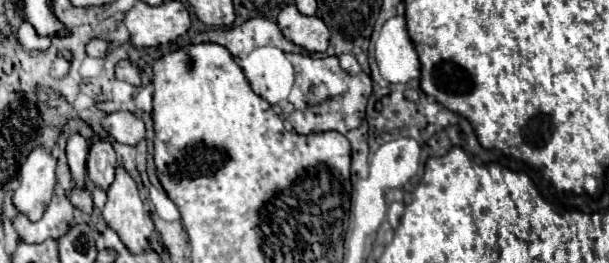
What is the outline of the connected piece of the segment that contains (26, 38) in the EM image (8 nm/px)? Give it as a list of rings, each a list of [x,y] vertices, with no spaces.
[[[20,24],[18,28],[18,40],[20,44],[26,48],[26,50],[32,50],[32,52],[42,52],[42,50],[48,50],[50,48],[50,40],[48,38],[38,38],[34,34],[34,28],[30,24]]]

